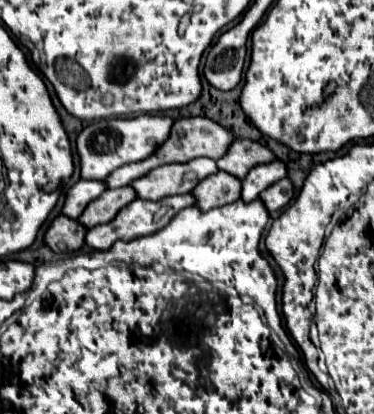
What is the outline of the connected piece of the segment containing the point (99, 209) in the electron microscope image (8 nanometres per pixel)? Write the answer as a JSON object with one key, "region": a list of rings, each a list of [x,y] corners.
{"region":[[[120,187],[120,189],[106,189],[98,199],[90,201],[84,213],[78,217],[78,221],[86,227],[92,229],[96,225],[108,223],[116,217],[116,213],[132,203],[136,199],[136,193],[130,187]]]}

